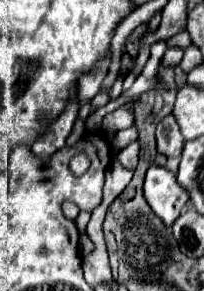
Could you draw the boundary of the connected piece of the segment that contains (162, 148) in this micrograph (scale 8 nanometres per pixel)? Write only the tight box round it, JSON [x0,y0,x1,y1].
[157,115,183,157]

